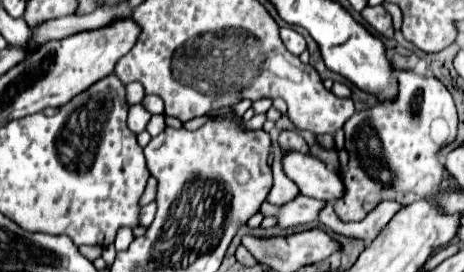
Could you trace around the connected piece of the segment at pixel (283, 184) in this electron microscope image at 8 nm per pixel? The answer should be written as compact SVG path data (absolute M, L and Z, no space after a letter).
M273 141L271 144L271 153L273 159L272 169L274 169L274 185L268 193L268 203L276 203L276 205L282 205L282 203L288 203L292 201L296 195L298 195L298 187L294 185L294 181L286 179L284 171L282 169L282 151L277 141Z

